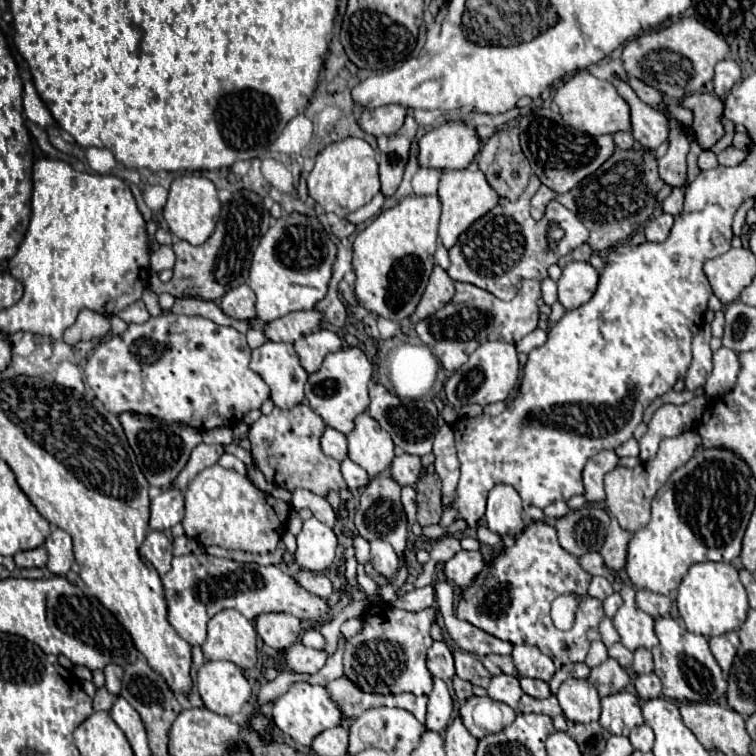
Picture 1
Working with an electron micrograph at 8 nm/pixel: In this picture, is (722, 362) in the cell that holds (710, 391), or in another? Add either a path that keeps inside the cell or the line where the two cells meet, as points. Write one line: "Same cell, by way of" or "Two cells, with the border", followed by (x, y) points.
Same cell, by way of (717, 377)

